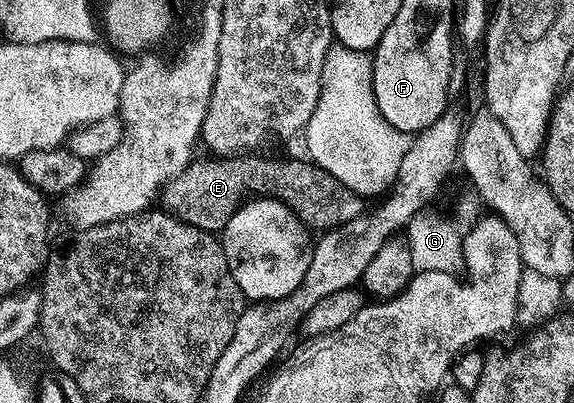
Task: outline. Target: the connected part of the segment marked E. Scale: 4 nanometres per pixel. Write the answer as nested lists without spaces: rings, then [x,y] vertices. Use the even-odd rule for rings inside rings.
[[[240,154],[226,158],[192,159],[185,170],[177,173],[161,193],[161,208],[181,222],[197,226],[212,234],[222,233],[233,214],[251,198],[279,200],[308,230],[327,232],[353,222],[365,211],[364,197],[358,196],[333,174],[310,159],[274,160],[267,154]]]

